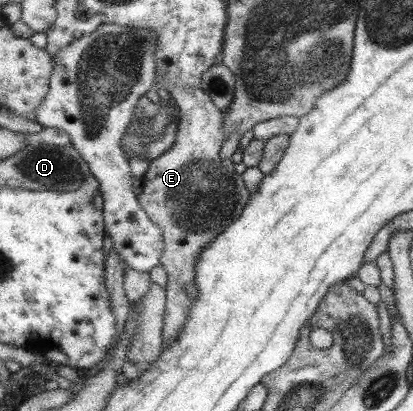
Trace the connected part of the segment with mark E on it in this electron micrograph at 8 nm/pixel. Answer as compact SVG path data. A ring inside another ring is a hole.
M176 84L170 88L169 98L184 111L178 141L168 153L150 163L144 176L144 191L140 193L142 205L166 233L166 251L161 262L170 275L165 346L181 335L192 315L190 309L194 310L195 300L188 297L184 288L196 284L201 254L242 217L253 196L246 187L242 168L220 155L228 139L227 113L203 87Z

